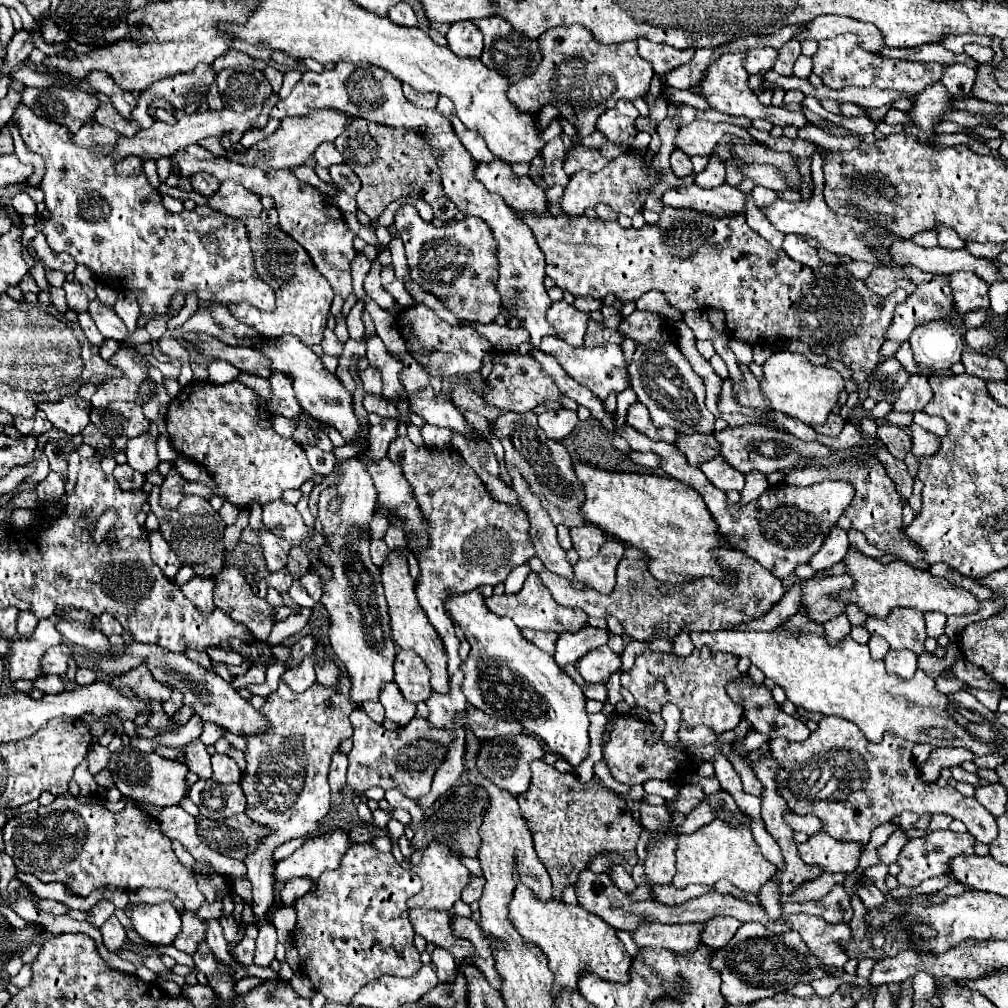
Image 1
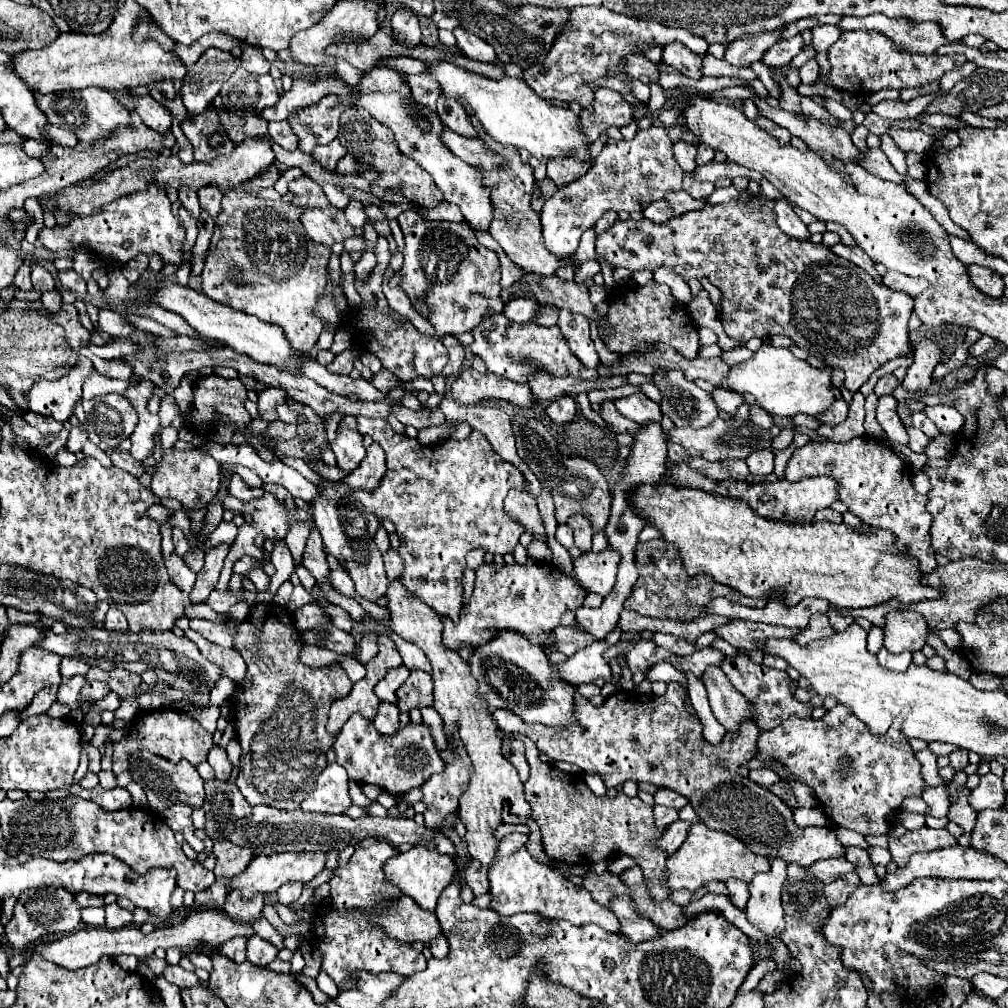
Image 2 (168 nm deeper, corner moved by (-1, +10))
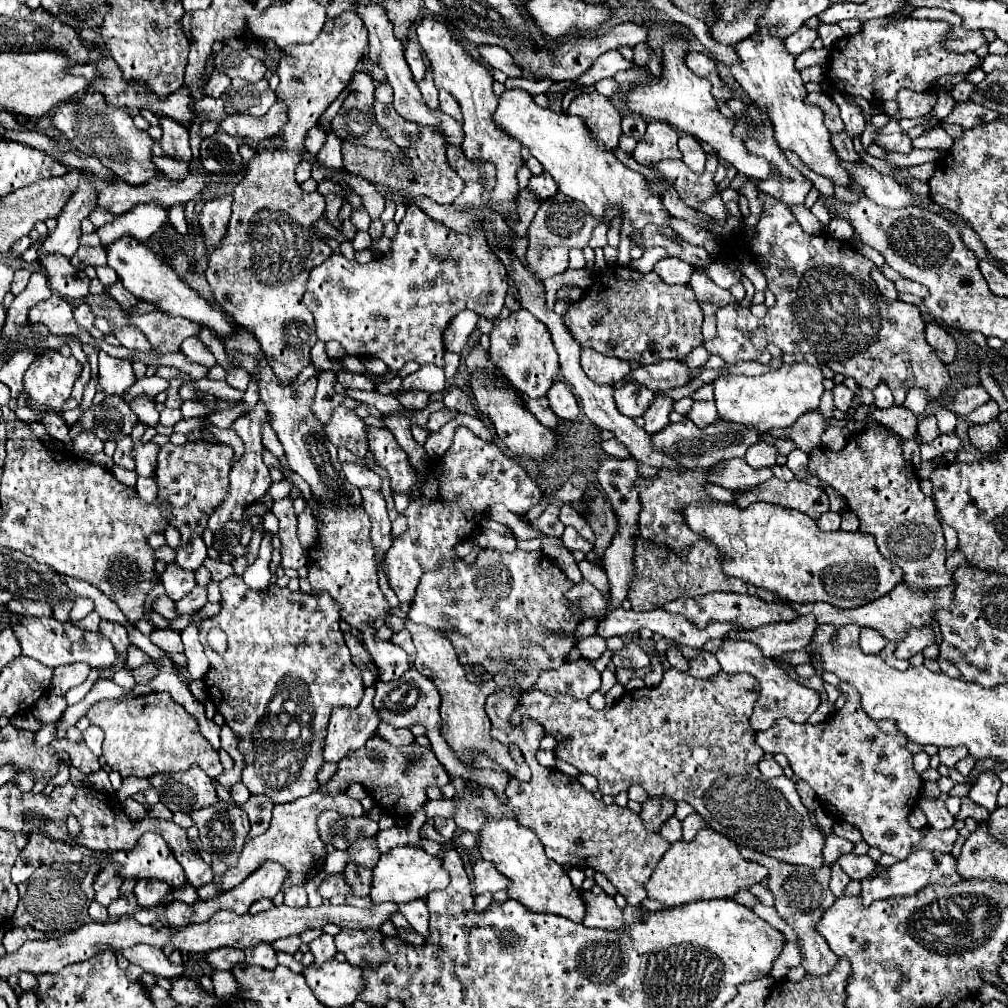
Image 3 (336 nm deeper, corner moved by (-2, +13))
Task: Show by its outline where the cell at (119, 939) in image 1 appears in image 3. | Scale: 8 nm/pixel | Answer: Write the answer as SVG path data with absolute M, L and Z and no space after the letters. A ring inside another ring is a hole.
M131 893L131 895L127 895L127 897L115 899L107 909L109 909L109 917L111 917L111 919L119 919L119 917L125 917L125 915L133 915L133 913L139 909L139 905L137 905L135 895Z

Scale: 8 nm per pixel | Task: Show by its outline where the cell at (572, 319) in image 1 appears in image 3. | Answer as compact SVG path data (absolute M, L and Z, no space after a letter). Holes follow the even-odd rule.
M591 347L581 349L581 367L589 379L593 379L595 383L607 383L607 385L613 385L615 381L627 377L631 369L629 363L623 363L621 359L615 359L615 357L599 355L591 351Z

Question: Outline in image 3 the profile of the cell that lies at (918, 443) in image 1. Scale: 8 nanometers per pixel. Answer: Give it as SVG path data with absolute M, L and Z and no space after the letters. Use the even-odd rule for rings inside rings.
M927 415L919 421L917 425L917 431L919 431L919 439L921 441L931 441L933 437L939 435L939 427L937 427L937 419L935 415Z

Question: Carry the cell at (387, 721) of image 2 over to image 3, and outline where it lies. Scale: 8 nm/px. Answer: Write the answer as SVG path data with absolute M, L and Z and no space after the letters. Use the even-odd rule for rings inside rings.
M383 721L377 727L377 735L387 739L391 745L397 745L397 747L411 745L415 741L415 737L413 737L413 733L409 729L395 729L395 727L391 727L389 723L383 723Z

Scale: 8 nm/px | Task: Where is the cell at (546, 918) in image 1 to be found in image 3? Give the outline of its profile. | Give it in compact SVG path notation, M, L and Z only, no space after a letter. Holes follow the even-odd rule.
M501 819L489 821L479 833L479 839L479 851L483 859L495 863L497 871L511 881L511 887L507 889L509 899L525 903L525 907L529 907L531 911L535 907L535 911L549 911L583 923L583 915L587 915L587 903L583 903L581 889L575 889L563 867L547 857L543 843L535 835L535 831L517 825L515 819Z

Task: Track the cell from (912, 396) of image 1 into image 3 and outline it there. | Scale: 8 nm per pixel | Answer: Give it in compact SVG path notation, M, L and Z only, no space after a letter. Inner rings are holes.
M929 323L925 327L925 339L935 349L937 357L943 363L953 363L955 353L957 353L957 345L955 345L955 339L947 333L945 327L941 327L937 323Z

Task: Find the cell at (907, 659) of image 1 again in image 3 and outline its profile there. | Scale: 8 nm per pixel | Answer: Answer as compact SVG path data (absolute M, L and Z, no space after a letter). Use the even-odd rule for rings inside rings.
M887 643L887 645L883 647L883 651L879 653L879 657L881 657L887 665L891 665L891 667L895 667L895 669L899 669L899 671L907 669L907 667L909 667L909 661L897 659L897 657L893 655L893 651L895 651L895 643Z

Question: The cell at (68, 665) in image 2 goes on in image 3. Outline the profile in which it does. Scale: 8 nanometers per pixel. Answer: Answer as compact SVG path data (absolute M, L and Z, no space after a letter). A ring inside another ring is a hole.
M71 663L67 667L55 667L53 679L51 679L51 693L65 695L71 687L81 685L87 679L89 671L91 667L87 667L85 663Z

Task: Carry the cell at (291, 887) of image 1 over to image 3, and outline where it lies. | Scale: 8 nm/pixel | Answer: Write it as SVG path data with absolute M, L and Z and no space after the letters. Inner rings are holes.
M289 887L285 891L285 905L289 907L305 907L307 905L307 893L303 887Z

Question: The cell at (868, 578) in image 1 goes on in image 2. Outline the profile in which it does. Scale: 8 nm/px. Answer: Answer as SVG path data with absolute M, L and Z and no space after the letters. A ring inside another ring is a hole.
M658 484L658 486L638 486L638 490L634 492L634 508L646 516L646 520L660 528L662 536L666 542L672 542L678 546L680 550L680 558L682 558L682 566L686 568L686 572L690 576L698 576L698 574L710 574L716 582L724 584L724 586L730 586L734 590L738 590L740 594L744 596L750 596L750 598L772 598L776 592L780 592L782 600L786 602L786 606L794 606L798 604L802 598L810 596L810 598L822 598L822 600L828 600L832 606L838 606L838 608L870 608L870 606L878 606L882 602L888 602L890 598L898 598L900 602L922 602L926 598L938 598L938 590L930 590L926 586L920 586L918 578L922 576L922 572L918 570L918 562L914 562L914 558L906 556L906 554L900 554L896 548L894 548L894 534L890 534L890 530L878 530L878 528L870 528L870 526L858 526L858 528L850 528L846 524L826 524L826 522L808 522L808 524L788 524L788 522L782 522L782 520L770 520L770 518L764 518L760 514L756 514L746 502L738 500L738 498L724 498L724 496L714 496L714 494L708 494L708 492L702 492L702 490L696 490L696 488L676 488L676 486L670 486L670 484Z

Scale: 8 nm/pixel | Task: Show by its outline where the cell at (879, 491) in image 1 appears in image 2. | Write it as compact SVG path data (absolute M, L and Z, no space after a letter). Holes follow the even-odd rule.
M868 436L854 438L846 444L810 442L794 450L786 466L786 480L798 482L806 476L832 476L838 482L840 500L848 506L848 510L868 526L888 528L896 536L896 550L916 558L922 574L930 574L938 566L930 544L932 514L926 512L928 496L918 494L912 488L910 466L892 448L888 448L888 444ZM840 446L850 448L840 454Z

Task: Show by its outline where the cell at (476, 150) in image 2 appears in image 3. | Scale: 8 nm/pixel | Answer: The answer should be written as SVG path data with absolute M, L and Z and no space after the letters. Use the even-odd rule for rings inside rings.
M369 3L369 5L355 5L355 11L357 15L363 19L367 31L369 31L369 59L375 61L387 75L387 83L393 87L395 91L395 101L393 101L393 107L397 109L397 113L407 119L407 121L413 121L421 127L433 127L437 129L445 141L449 145L455 145L459 147L461 141L463 141L463 129L461 125L451 119L449 115L443 115L441 109L433 111L429 109L425 103L423 103L423 97L419 93L419 87L415 83L415 79L411 79L411 69L407 67L407 61L405 61L405 55L403 55L403 47L399 43L399 39L395 39L395 33L393 33L393 27L391 27L391 21L387 19L387 11L383 11L383 7L379 3Z

